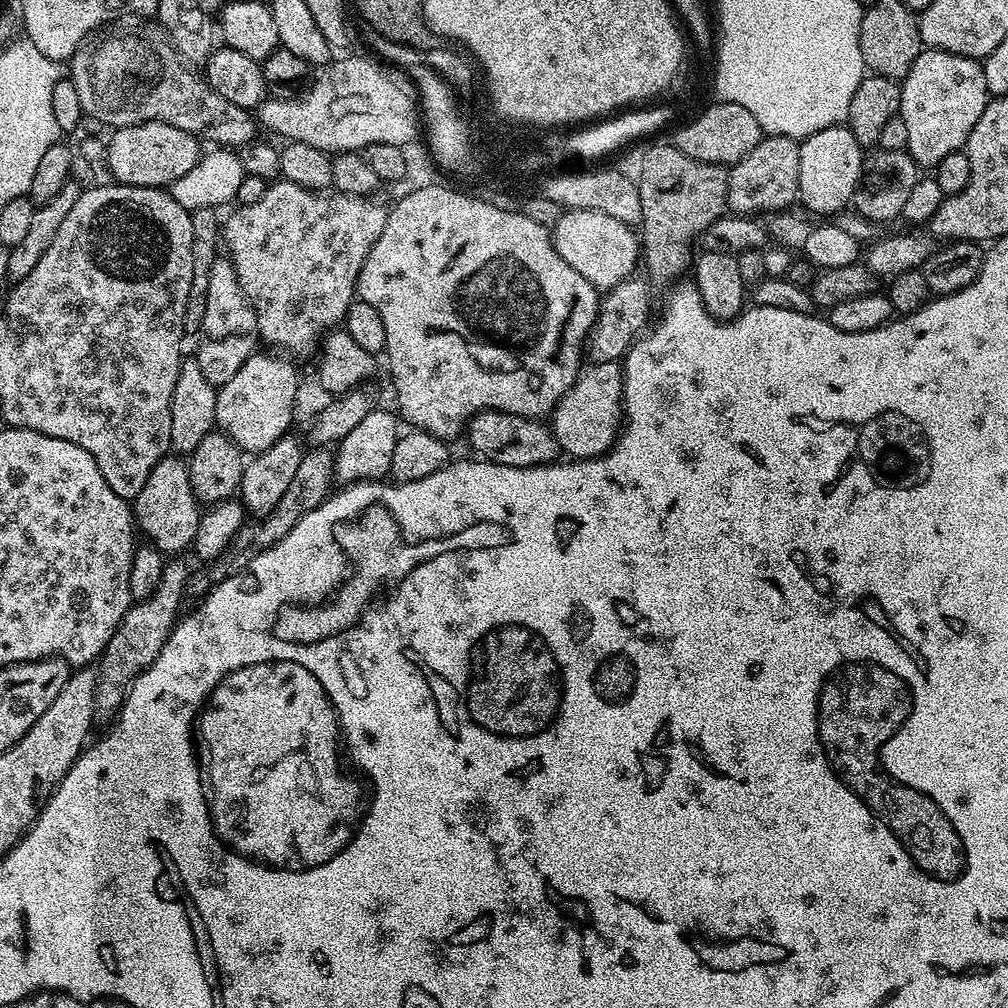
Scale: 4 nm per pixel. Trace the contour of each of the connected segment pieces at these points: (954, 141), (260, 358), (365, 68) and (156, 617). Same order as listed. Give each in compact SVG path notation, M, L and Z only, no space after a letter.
M924 48L914 58L914 66L904 75L900 86L900 110L899 116L902 122L906 122L908 134L907 151L912 156L912 161L921 169L935 169L946 154L954 154L961 151L967 145L970 138L970 130L982 118L982 110L986 110L990 99L990 93L986 86L986 74L981 61L974 58L966 58L962 54L950 54L946 50L934 50Z
M263 350L257 351L246 362L242 362L242 370L230 378L230 382L219 385L216 393L216 428L226 433L241 452L255 454L274 446L278 438L289 435L292 415L296 412L296 368L291 359L280 354L267 356Z
M348 56L345 60L339 58L323 65L316 76L316 81L305 90L301 96L293 100L264 99L256 109L254 116L261 125L273 128L285 141L306 142L306 146L314 146L318 150L329 154L342 152L360 152L366 146L386 142L390 146L404 148L417 139L416 131L422 128L422 120L418 115L418 104L413 93L407 87L395 84L382 69L379 63L371 59L363 60L360 56Z
M180 558L169 559L162 570L158 590L154 590L150 598L135 601L132 607L126 610L122 622L118 622L118 630L114 630L110 642L98 657L94 694L97 717L115 717L137 676L152 665L154 658L158 658L162 646L167 642L168 635L176 627L181 615L180 603L186 600L189 573L189 566L184 565Z

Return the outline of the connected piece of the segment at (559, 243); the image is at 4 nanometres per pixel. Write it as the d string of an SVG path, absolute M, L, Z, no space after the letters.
M594 209L565 211L551 229L556 252L598 290L609 290L631 277L642 260L642 244L629 225Z

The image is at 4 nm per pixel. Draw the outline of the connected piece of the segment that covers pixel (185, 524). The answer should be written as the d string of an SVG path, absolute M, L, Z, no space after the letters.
M169 454L160 459L154 470L150 470L150 478L146 478L142 494L136 496L134 524L139 535L158 551L180 554L183 548L188 550L192 547L194 530L198 530L201 511L202 505L190 486L187 463L179 455Z

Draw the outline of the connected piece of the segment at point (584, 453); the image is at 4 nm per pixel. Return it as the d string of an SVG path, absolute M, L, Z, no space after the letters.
M620 360L589 363L572 384L571 390L556 403L550 414L550 427L561 451L578 460L602 456L616 442L622 427L624 374Z

